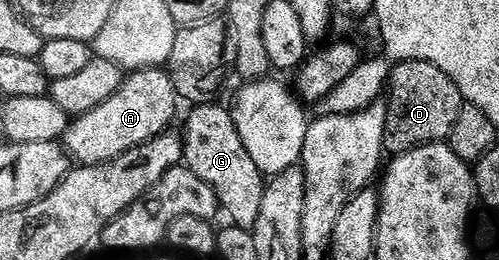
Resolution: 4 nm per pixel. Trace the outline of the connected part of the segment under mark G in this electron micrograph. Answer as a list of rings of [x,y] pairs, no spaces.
[[[216,102],[202,103],[190,110],[193,112],[185,123],[185,131],[183,130],[183,163],[193,170],[195,177],[203,177],[203,181],[207,181],[211,189],[215,189],[221,211],[233,218],[230,219],[232,226],[252,229],[255,221],[259,221],[259,209],[263,206],[267,179],[251,161],[251,156],[239,137],[232,110],[228,106],[217,106]]]

